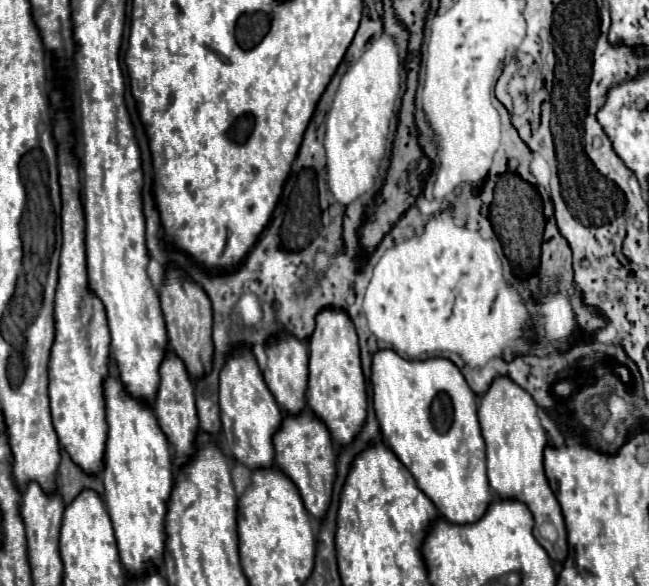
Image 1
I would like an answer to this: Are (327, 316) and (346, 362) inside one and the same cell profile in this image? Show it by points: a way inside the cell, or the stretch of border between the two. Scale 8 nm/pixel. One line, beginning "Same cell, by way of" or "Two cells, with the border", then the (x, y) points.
Same cell, by way of (328, 341)

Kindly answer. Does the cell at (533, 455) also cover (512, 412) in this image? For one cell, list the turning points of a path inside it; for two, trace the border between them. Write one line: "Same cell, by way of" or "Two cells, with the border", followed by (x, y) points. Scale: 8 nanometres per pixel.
Same cell, by way of (521, 433)

